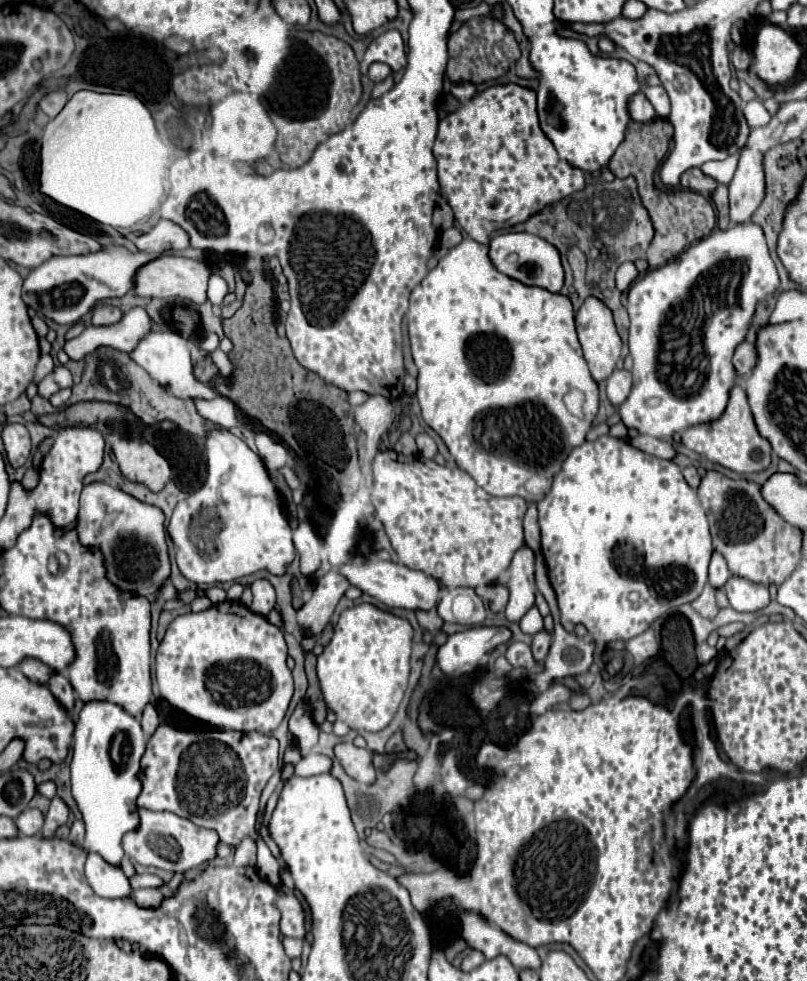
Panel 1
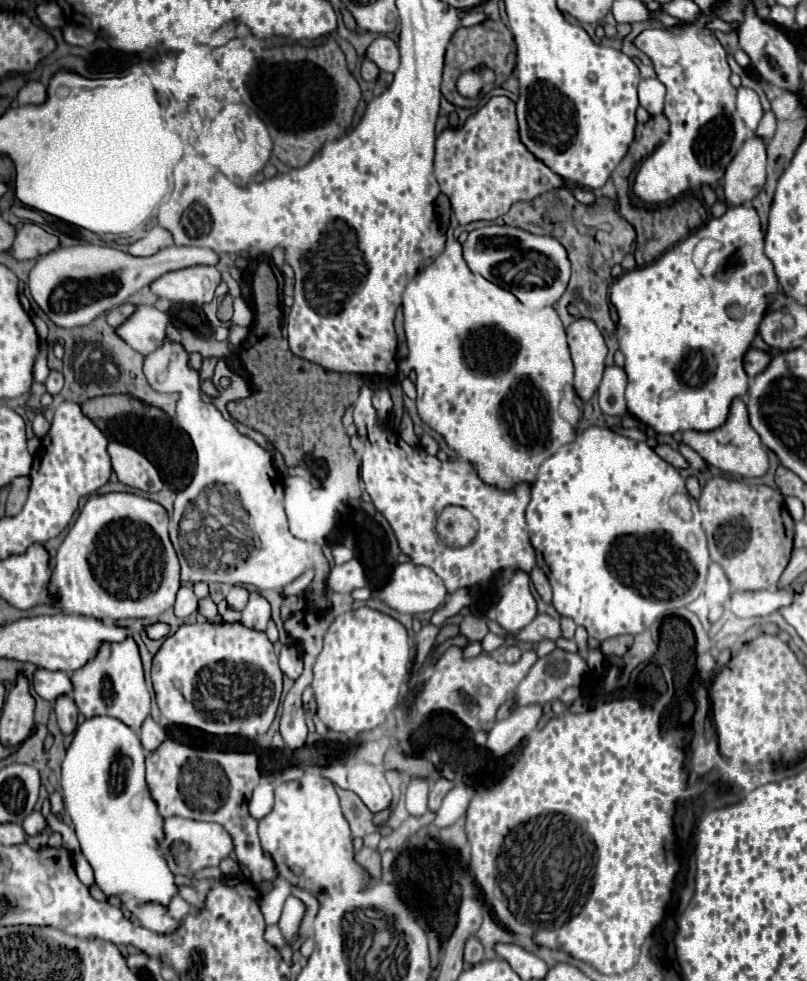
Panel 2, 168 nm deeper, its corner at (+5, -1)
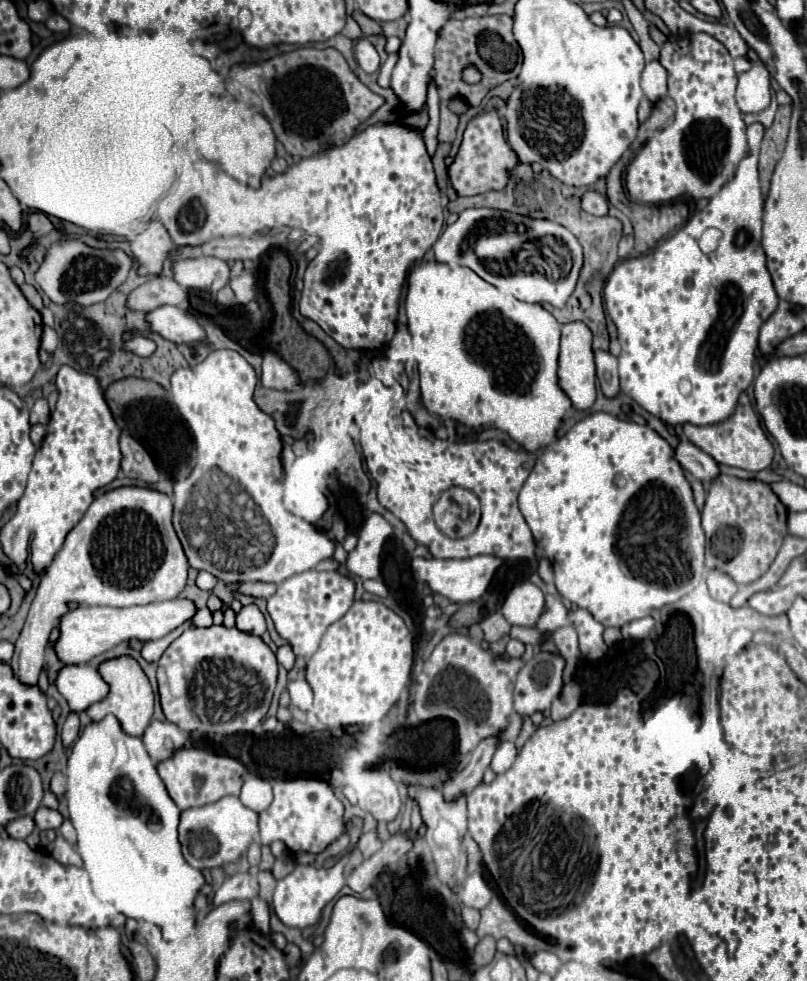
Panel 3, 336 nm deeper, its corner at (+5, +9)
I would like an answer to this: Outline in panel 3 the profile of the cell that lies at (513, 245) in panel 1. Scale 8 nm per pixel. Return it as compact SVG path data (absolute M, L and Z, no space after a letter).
M464 209L452 225L446 225L432 245L438 263L472 269L486 283L514 295L524 303L550 303L564 307L574 293L584 265L582 245L562 225L548 219L532 219L498 209Z

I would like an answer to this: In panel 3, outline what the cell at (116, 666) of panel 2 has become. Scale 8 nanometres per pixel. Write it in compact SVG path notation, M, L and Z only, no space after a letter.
M118 657L118 659L104 661L98 667L98 671L104 675L104 679L108 679L108 683L112 683L112 691L108 693L108 699L92 705L86 713L90 715L92 721L100 721L100 719L104 719L104 715L112 713L120 721L124 733L128 733L132 737L142 737L148 723L152 721L152 713L154 713L154 693L152 693L152 687L144 675L144 671L132 657Z

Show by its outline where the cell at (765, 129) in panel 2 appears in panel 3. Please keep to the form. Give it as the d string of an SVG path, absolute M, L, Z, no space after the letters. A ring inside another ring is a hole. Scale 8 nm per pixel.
M752 123L748 127L748 153L738 163L734 179L652 253L618 263L604 287L606 311L618 329L618 341L622 345L618 355L620 389L650 415L670 425L714 425L732 415L740 393L746 391L754 379L752 365L756 359L758 331L778 309L778 295L760 245L764 199L758 179L758 153L762 135L764 127ZM710 227L720 229L722 239L718 249L706 255L700 251L698 239L702 231Z

